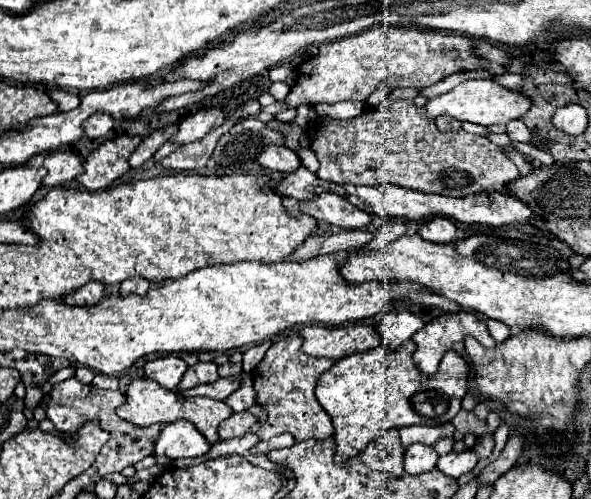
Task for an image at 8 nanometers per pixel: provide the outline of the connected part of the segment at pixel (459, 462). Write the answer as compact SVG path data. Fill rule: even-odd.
M464 450L464 452L460 452L460 454L450 452L450 454L446 454L446 456L440 456L436 466L438 466L438 470L444 472L446 476L460 478L462 474L468 474L476 464L478 464L478 456L474 454L474 450Z

